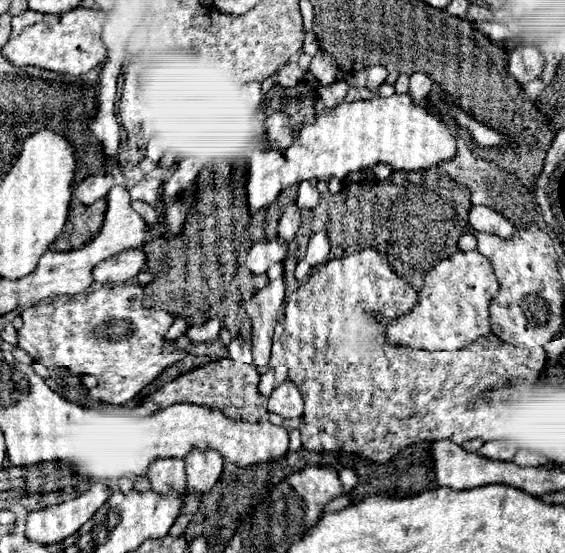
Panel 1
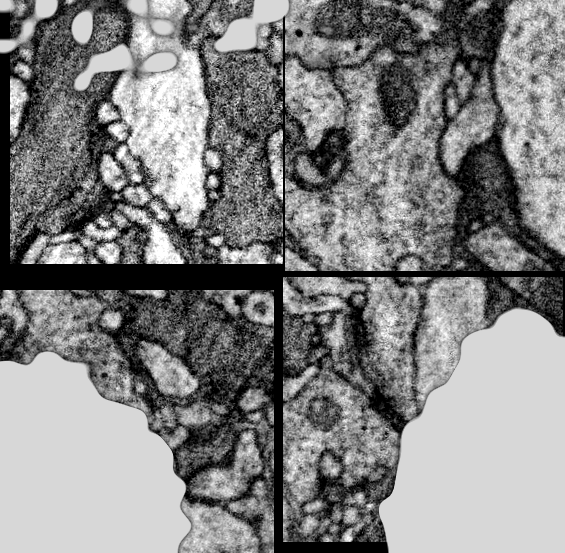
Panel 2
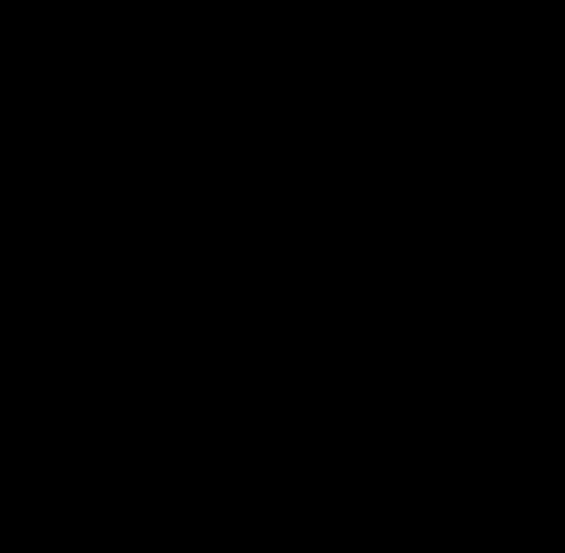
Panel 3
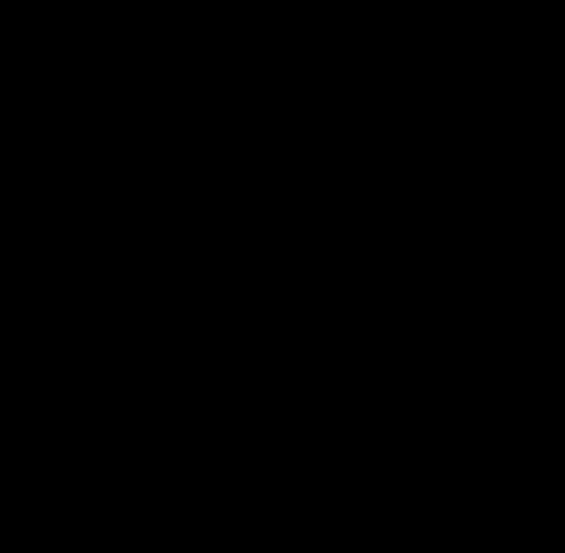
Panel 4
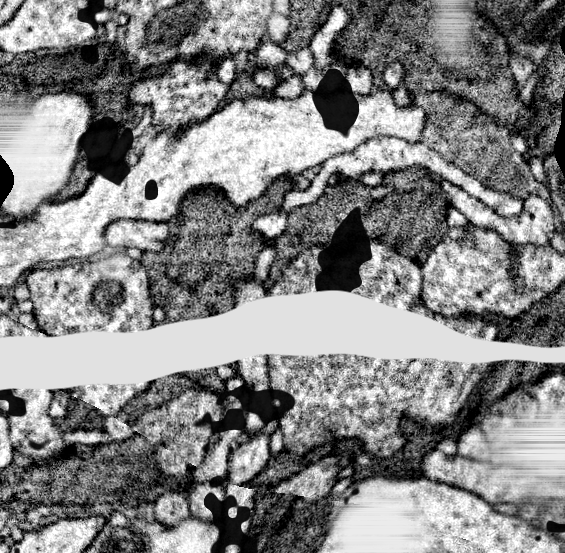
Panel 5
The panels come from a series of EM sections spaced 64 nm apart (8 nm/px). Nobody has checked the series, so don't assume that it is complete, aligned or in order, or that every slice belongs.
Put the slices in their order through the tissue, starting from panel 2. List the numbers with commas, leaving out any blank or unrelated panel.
2, 1, 5

